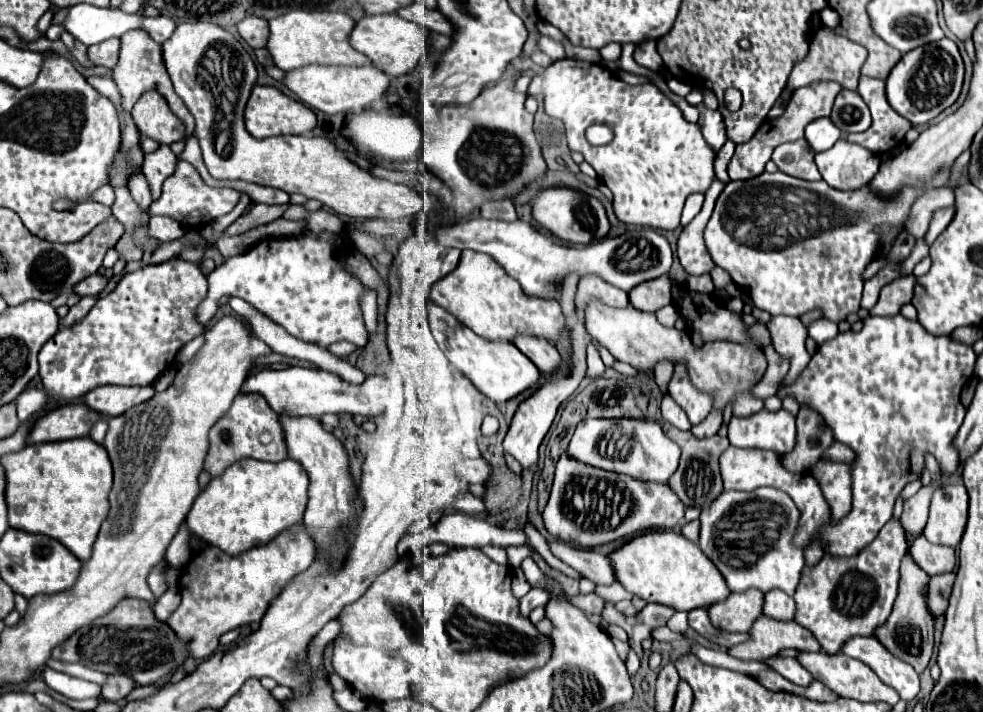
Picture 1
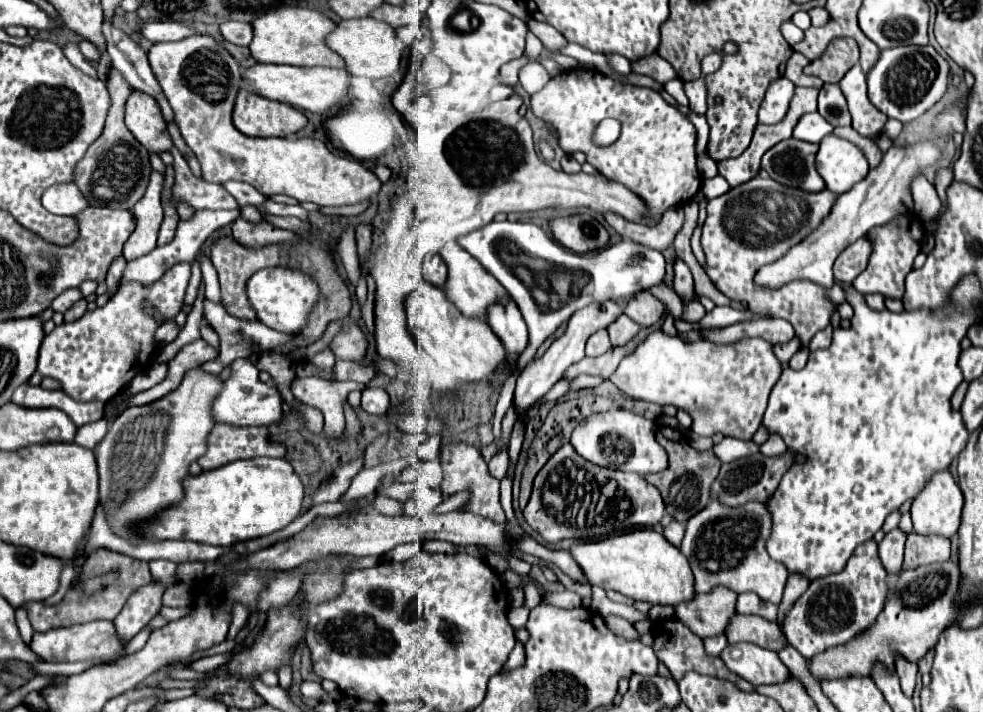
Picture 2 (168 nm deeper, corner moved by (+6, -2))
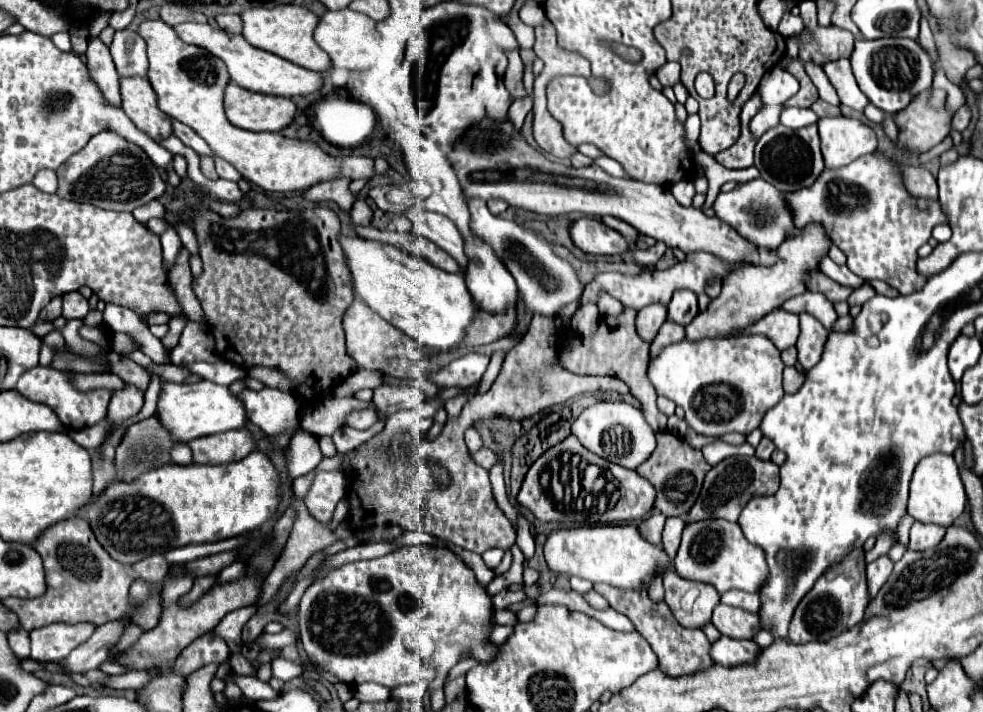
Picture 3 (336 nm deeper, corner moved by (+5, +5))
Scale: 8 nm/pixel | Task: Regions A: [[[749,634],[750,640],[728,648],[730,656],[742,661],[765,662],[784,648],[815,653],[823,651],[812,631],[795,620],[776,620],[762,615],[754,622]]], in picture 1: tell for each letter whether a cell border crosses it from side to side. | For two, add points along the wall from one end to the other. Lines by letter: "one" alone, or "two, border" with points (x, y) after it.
A: one

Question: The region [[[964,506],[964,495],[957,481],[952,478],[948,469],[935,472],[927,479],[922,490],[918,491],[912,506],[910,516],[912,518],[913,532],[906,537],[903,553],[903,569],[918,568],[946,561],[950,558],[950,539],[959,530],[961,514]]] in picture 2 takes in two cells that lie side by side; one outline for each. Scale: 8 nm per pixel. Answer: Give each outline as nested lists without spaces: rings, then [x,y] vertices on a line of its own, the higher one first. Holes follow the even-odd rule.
[[[948,469],[935,472],[930,479],[927,479],[922,490],[918,491],[912,500],[909,511],[914,526],[913,532],[917,534],[939,534],[948,539],[952,538],[959,530],[963,506],[962,489],[957,481],[952,478]]]
[[[911,532],[906,537],[903,569],[913,569],[948,560],[951,553],[950,541],[939,534]]]

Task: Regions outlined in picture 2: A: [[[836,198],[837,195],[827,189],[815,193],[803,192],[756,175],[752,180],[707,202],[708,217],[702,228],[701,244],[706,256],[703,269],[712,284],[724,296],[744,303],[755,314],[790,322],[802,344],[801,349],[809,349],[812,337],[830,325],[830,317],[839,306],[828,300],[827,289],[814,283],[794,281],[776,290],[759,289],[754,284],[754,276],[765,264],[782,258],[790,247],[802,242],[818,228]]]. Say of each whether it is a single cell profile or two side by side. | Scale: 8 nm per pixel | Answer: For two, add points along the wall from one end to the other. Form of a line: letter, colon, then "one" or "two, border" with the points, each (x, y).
A: one

